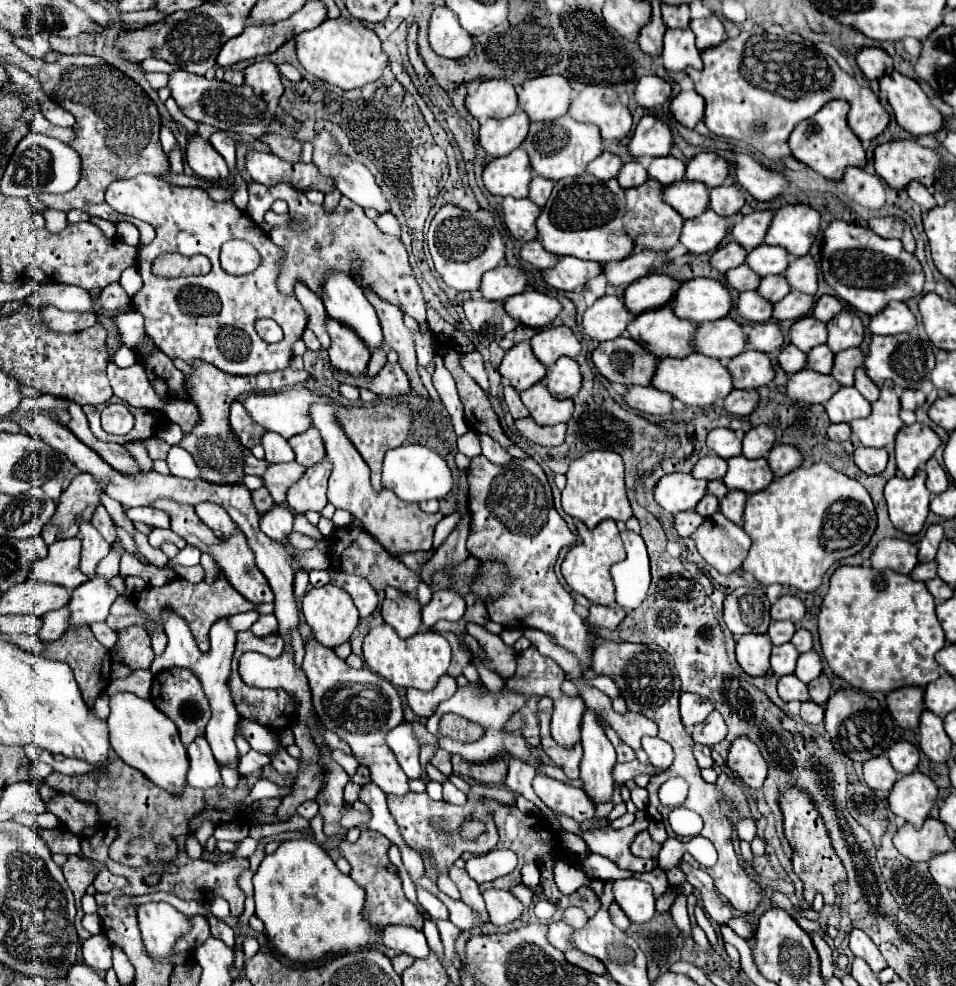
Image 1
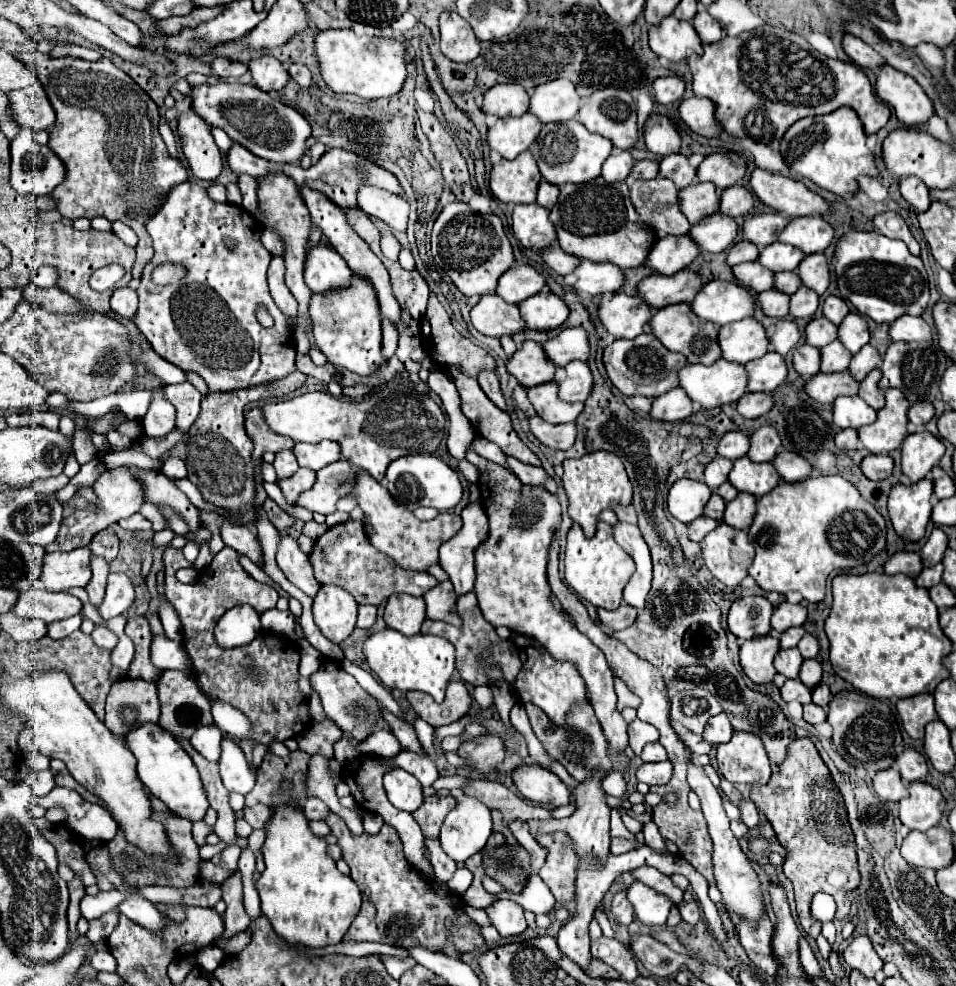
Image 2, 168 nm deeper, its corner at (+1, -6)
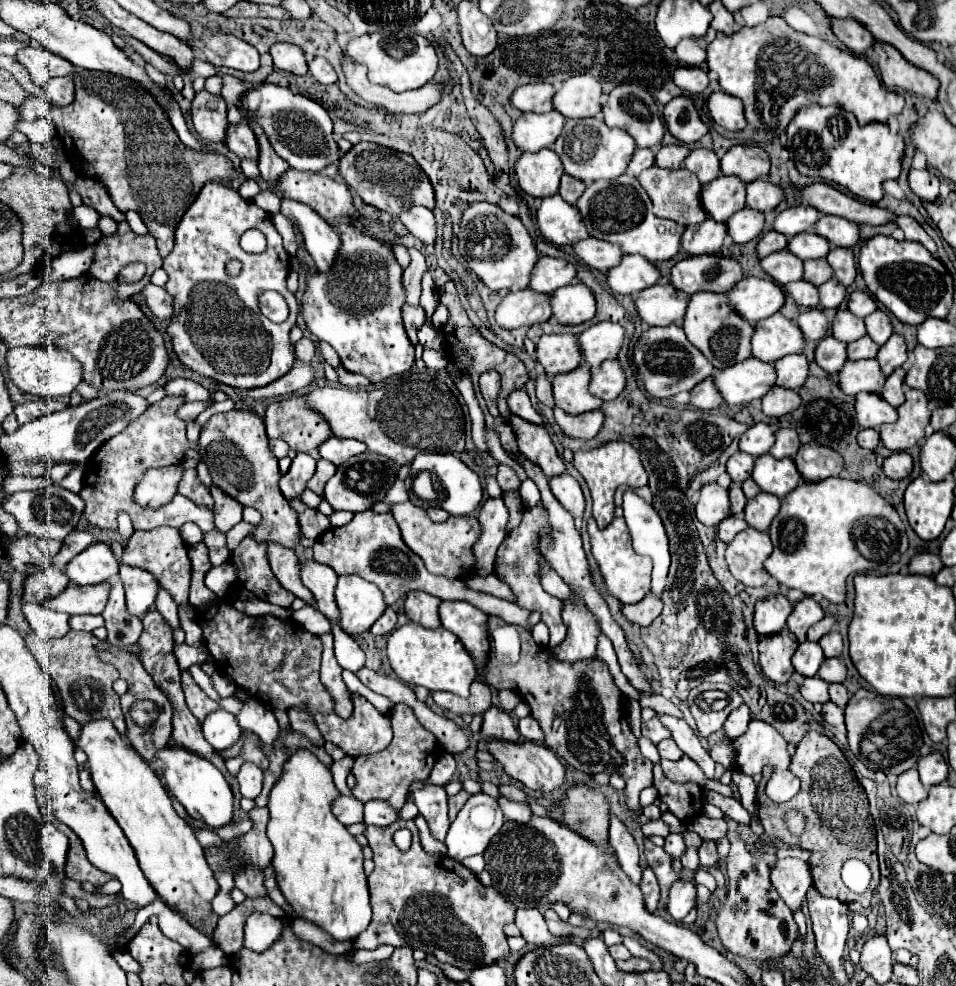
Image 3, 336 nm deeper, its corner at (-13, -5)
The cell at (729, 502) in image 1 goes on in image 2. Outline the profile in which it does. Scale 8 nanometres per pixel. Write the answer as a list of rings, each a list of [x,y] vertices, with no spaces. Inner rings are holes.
[[[738,493],[734,501],[726,505],[724,523],[736,527],[736,529],[748,529],[756,515],[756,497],[750,493]]]

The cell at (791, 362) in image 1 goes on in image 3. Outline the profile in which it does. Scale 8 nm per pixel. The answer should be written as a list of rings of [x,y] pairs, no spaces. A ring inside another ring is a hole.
[[[826,336],[816,346],[814,360],[828,374],[836,374],[836,372],[840,372],[840,368],[846,362],[846,344],[836,340],[836,338],[832,338],[832,336]]]

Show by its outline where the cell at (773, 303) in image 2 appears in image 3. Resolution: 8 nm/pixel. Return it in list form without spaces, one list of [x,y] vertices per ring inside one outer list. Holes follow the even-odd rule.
[[[806,280],[786,284],[784,290],[788,296],[794,298],[794,302],[798,306],[804,306],[804,308],[816,308],[818,306],[818,288]]]

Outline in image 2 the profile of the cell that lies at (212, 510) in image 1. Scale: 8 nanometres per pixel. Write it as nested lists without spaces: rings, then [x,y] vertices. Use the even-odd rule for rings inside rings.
[[[224,523],[222,525],[222,539],[224,539],[226,545],[230,545],[238,553],[246,555],[252,563],[262,565],[264,555],[262,555],[262,549],[260,549],[260,543],[258,543],[258,535],[256,535],[254,527]]]

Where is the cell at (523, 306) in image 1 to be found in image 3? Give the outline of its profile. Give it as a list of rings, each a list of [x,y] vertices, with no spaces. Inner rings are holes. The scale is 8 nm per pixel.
[[[572,284],[558,288],[550,294],[552,318],[558,324],[582,324],[594,318],[596,302],[592,292],[584,284]]]

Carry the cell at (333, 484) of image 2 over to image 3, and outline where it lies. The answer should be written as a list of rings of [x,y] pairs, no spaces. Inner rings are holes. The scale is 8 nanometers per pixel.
[[[364,452],[358,456],[352,456],[350,460],[346,460],[344,464],[338,466],[336,474],[328,480],[326,490],[324,490],[324,498],[328,500],[328,504],[334,510],[348,510],[348,512],[364,512],[368,510],[372,504],[384,500],[386,496],[386,480],[388,480],[388,488],[394,484],[396,480],[396,466],[392,460],[374,454],[374,452]]]

